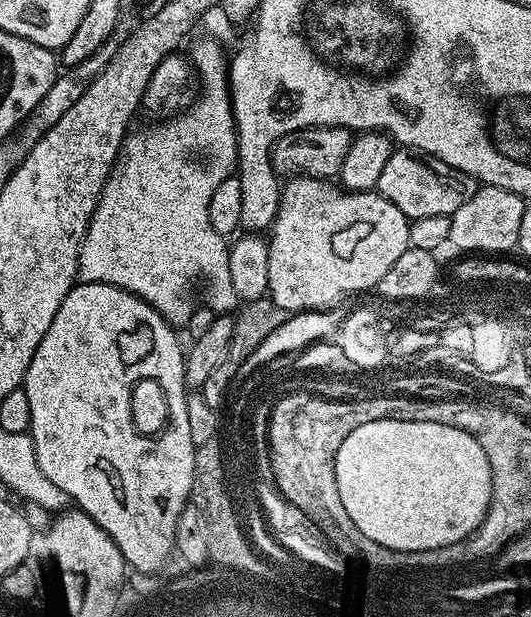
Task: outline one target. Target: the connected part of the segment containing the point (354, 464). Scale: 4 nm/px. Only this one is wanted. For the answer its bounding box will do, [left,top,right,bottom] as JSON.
[334,420,492,551]

